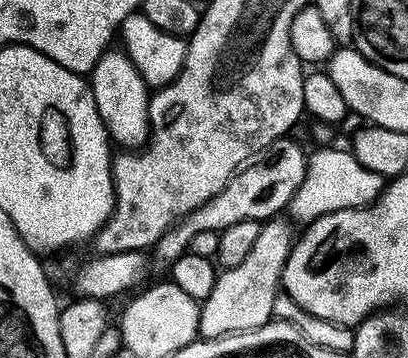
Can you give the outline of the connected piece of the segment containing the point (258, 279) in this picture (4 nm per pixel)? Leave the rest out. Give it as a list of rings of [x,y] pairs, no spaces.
[[[276,216],[260,225],[257,241],[249,251],[249,256],[245,256],[241,264],[220,269],[216,273],[213,292],[209,292],[199,308],[200,339],[243,334],[272,321],[273,302],[279,295],[284,265],[294,242],[295,232],[282,217]]]

